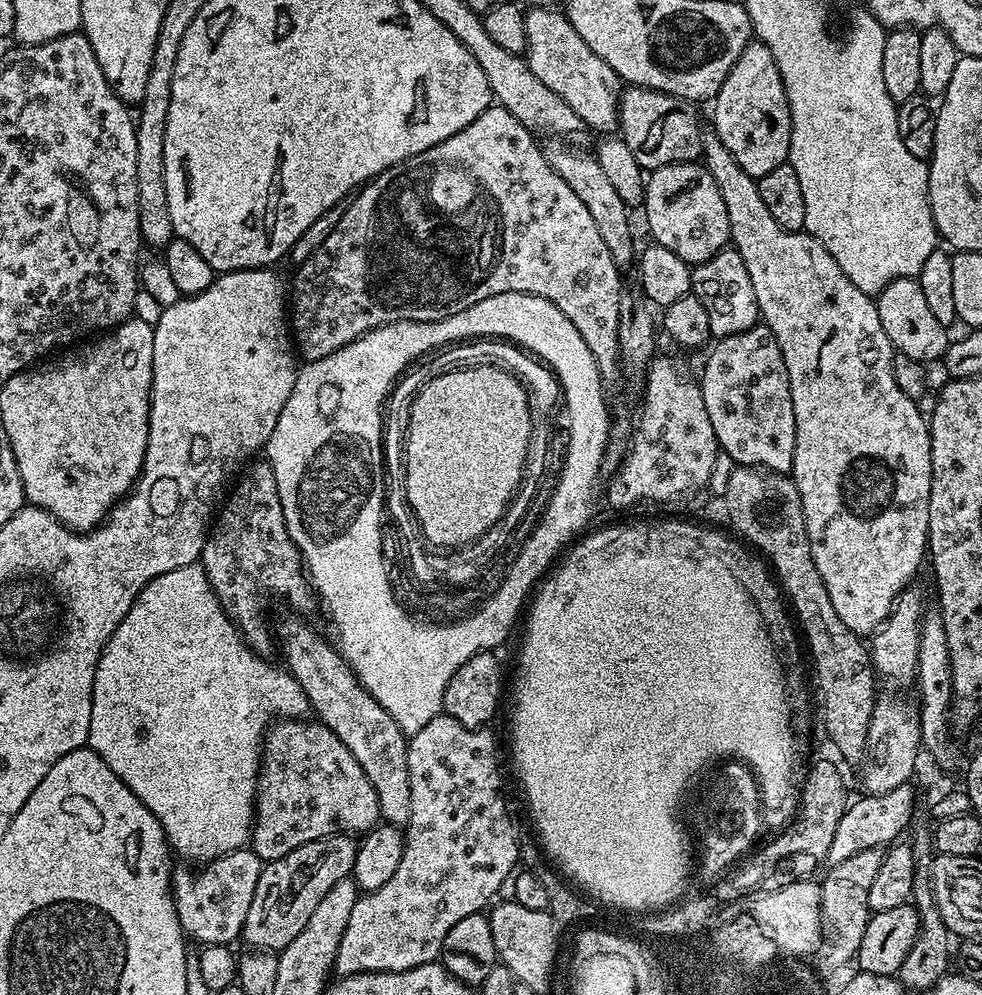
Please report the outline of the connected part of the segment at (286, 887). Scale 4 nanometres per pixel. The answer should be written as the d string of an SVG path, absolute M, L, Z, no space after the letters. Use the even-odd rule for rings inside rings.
M348 834L327 836L326 838L318 838L314 842L306 842L306 846L298 846L298 850L290 850L290 854L286 854L282 858L267 861L260 870L258 890L254 890L254 902L250 902L250 914L246 914L246 922L244 923L244 930L242 933L243 943L248 943L247 947L252 950L263 950L266 952L275 952L277 954L286 946L290 946L290 942L294 942L294 938L298 938L298 934L302 934L302 926L306 926L306 922L310 919L310 914L314 914L314 909L318 907L318 902L322 902L323 896L333 888L334 882L342 882L351 877L354 858L356 857L356 845L357 841Z

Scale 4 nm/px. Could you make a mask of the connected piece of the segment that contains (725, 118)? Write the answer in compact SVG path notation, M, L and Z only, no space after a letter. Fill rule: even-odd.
M753 39L746 50L742 50L738 62L734 62L730 74L726 74L726 82L722 82L712 106L714 135L730 150L734 162L738 162L746 174L759 178L786 163L792 129L786 86L782 74L778 74L774 54L770 54L761 40Z

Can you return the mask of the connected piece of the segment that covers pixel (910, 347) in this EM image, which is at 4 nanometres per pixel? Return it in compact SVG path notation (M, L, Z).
M907 276L890 282L875 297L878 310L878 322L882 322L882 330L886 330L886 338L890 338L896 352L906 354L906 358L914 358L931 362L939 361L950 343L949 329L930 310L930 305L922 295L919 279Z

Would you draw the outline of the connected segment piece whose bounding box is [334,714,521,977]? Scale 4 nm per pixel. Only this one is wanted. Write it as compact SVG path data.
M443 714L430 718L422 730L411 733L408 769L410 818L404 832L402 862L398 862L398 870L394 870L394 878L386 886L365 892L357 899L336 951L334 968L341 977L366 972L401 972L433 963L452 927L466 918L466 914L484 912L493 903L492 895L504 883L504 887L509 883L518 868L521 837L512 825L512 816L500 789L496 740L488 730L467 728Z

